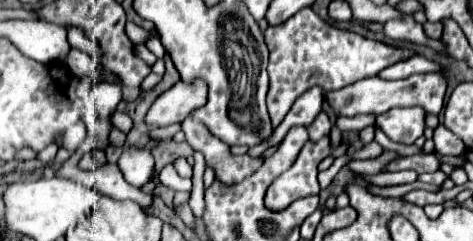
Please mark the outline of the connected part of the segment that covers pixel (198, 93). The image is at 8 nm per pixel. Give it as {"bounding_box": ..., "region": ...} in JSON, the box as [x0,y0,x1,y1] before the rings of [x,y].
{"bounding_box":[144,80,206,128],"region":[[[180,80],[178,84],[174,84],[170,90],[166,90],[156,98],[144,122],[148,126],[158,128],[182,122],[192,110],[204,106],[204,100],[206,100],[206,84],[202,80],[196,80],[192,84],[184,84]]]}

